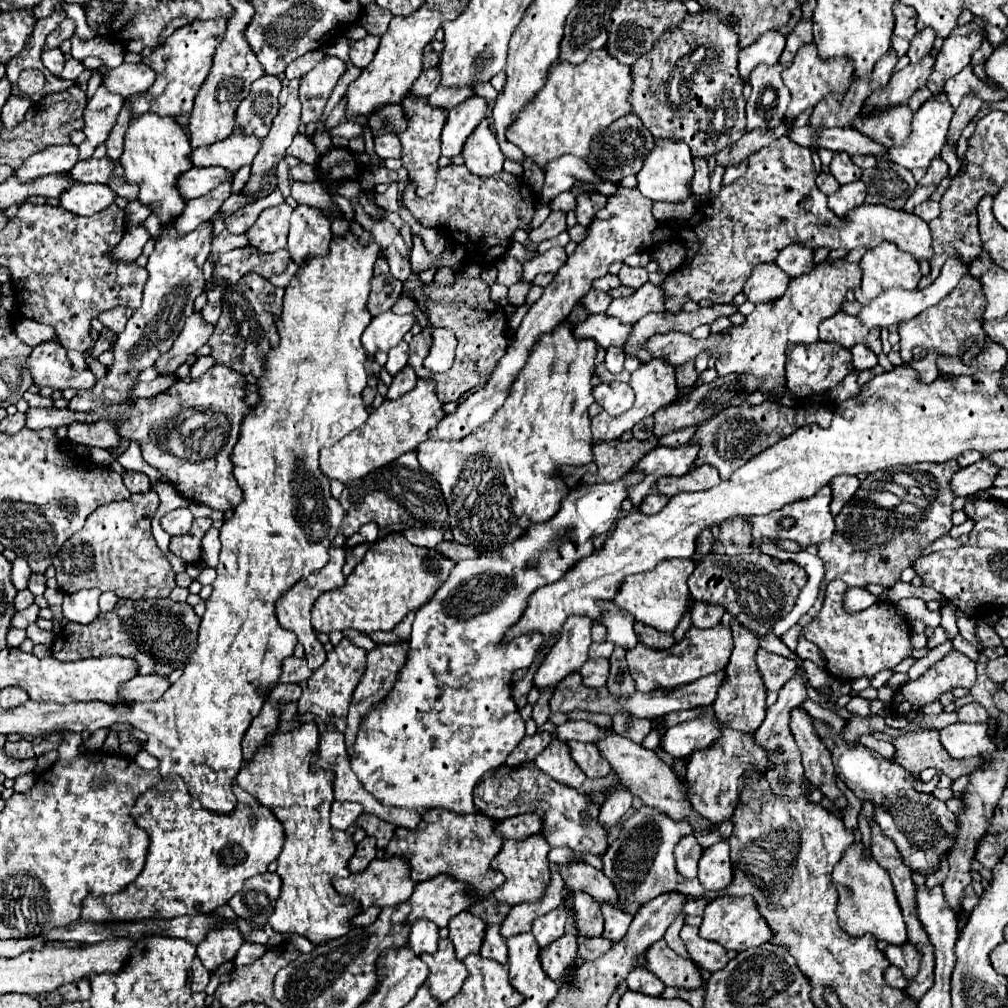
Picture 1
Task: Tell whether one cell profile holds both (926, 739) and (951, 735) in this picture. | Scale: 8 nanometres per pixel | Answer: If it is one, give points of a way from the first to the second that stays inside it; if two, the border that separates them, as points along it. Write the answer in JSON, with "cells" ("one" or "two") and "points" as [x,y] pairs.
{"cells":"two","points":[[939,731],[940,742],[942,743],[942,746],[946,749],[946,752],[950,754],[952,758],[964,759],[973,757],[985,757]]}

